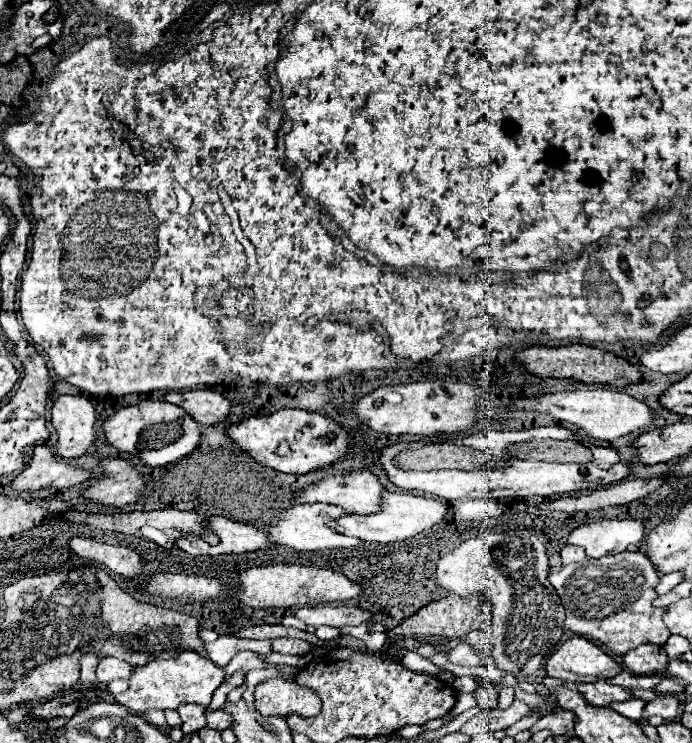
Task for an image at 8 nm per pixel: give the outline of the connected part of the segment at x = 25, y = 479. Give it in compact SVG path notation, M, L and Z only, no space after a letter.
M36 446L32 450L32 458L28 460L26 468L12 480L10 488L16 494L24 492L36 492L40 488L48 490L62 490L76 484L82 484L84 480L90 480L92 472L74 468L60 460L54 454L54 448L50 446Z

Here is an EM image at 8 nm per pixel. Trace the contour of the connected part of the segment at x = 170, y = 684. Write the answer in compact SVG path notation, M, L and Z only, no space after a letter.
M184 650L176 658L150 660L144 666L136 666L130 676L130 688L124 694L116 694L116 702L126 706L134 714L144 714L148 710L176 710L180 704L200 704L208 708L214 690L226 680L226 672L212 664L208 658L196 654L194 650Z

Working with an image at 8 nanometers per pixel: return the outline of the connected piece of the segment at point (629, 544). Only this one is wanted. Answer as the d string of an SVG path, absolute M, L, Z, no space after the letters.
M598 520L582 524L570 532L568 544L582 546L586 556L602 558L634 548L644 538L644 524L640 520Z

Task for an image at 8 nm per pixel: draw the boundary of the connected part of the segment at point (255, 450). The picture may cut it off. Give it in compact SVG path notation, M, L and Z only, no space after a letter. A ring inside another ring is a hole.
M278 410L270 416L246 418L226 426L224 432L242 452L252 456L256 462L286 474L306 474L320 466L334 464L346 456L348 448L348 438L344 436L342 426L322 414L308 410ZM328 434L334 434L334 440L330 438L324 442L322 438Z

